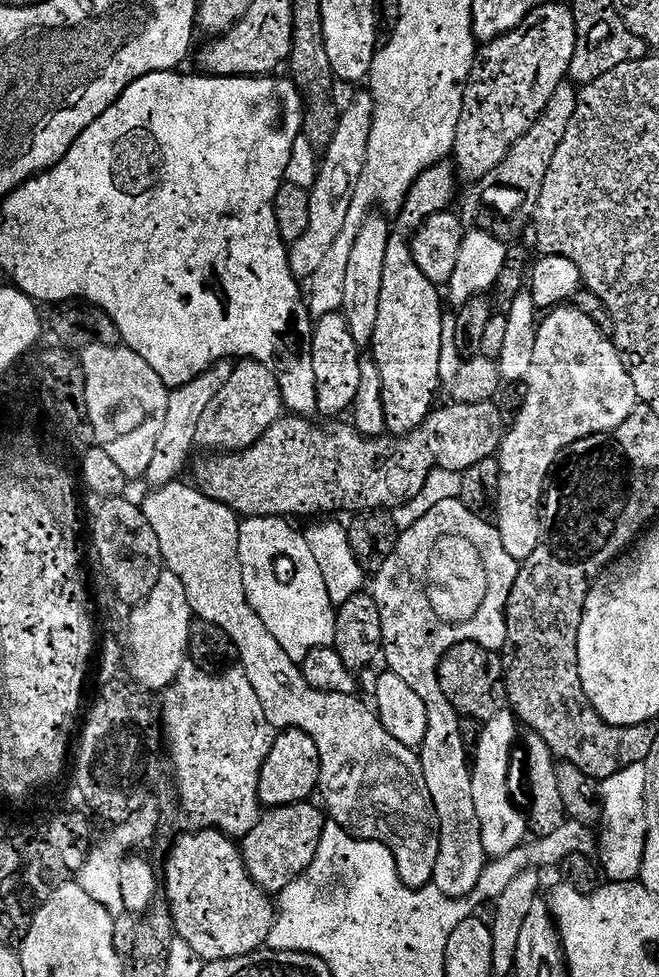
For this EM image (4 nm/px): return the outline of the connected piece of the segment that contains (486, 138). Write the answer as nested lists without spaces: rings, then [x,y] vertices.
[[[546,2],[535,8],[514,30],[497,40],[487,41],[477,51],[476,60],[472,64],[472,73],[468,75],[468,84],[464,87],[462,114],[458,118],[458,130],[454,138],[451,159],[455,171],[461,181],[475,182],[482,179],[490,170],[494,170],[510,154],[514,142],[534,126],[534,122],[546,110],[546,102],[550,102],[550,94],[565,83],[570,58],[574,56],[576,45],[576,27],[571,7],[567,3],[552,4]]]

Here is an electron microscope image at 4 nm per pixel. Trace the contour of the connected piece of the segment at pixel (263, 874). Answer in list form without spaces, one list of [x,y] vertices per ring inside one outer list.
[[[305,802],[269,808],[261,815],[258,826],[243,836],[240,852],[244,856],[244,865],[250,878],[264,892],[279,894],[286,890],[286,886],[290,886],[290,882],[294,882],[307,870],[310,862],[314,862],[326,823],[325,813],[314,805]]]

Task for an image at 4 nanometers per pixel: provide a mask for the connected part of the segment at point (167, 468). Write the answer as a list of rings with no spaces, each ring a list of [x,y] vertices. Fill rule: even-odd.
[[[221,360],[210,370],[198,374],[198,378],[186,382],[181,388],[173,388],[169,391],[166,422],[162,425],[162,434],[158,434],[158,446],[154,448],[153,461],[150,462],[144,477],[149,487],[163,488],[179,479],[178,474],[185,468],[192,448],[197,447],[198,422],[202,422],[202,414],[206,414],[206,406],[214,402],[218,390],[222,390],[222,386],[230,382],[233,367],[233,361]]]

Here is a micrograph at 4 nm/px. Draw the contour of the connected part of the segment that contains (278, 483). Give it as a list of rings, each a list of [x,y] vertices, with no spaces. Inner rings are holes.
[[[445,403],[445,408],[437,407],[428,413],[428,417],[422,422],[420,428],[415,428],[410,434],[405,436],[391,436],[385,434],[377,436],[375,440],[366,440],[361,432],[349,426],[347,423],[340,424],[337,428],[332,428],[327,432],[324,428],[312,424],[311,419],[285,415],[283,418],[274,422],[274,426],[270,426],[270,430],[266,430],[266,434],[258,442],[254,442],[254,446],[250,446],[241,452],[226,452],[223,454],[208,454],[205,460],[200,460],[196,464],[196,480],[195,487],[199,488],[202,494],[206,494],[206,498],[210,498],[214,502],[224,504],[231,512],[235,512],[237,517],[247,518],[249,516],[278,516],[281,518],[293,518],[292,516],[316,516],[312,518],[320,518],[323,512],[348,512],[347,514],[355,514],[358,512],[373,512],[379,508],[385,510],[395,510],[403,506],[406,502],[410,502],[410,498],[414,498],[414,494],[418,494],[418,490],[422,490],[422,486],[426,486],[426,478],[437,468],[445,468],[447,472],[463,473],[468,467],[474,466],[476,462],[483,459],[490,459],[497,455],[501,439],[506,431],[506,420],[500,417],[500,412],[495,407],[495,403],[487,404],[453,404]]]

